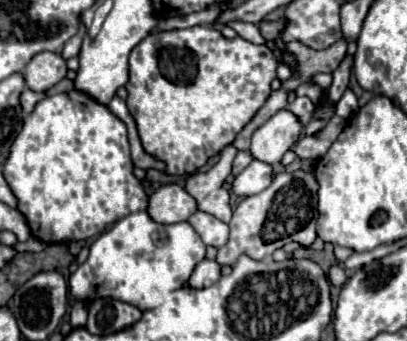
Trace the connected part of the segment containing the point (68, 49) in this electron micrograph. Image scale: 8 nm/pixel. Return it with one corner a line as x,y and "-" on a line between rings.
82,24
82,26
80,26
80,30
78,30
78,34
76,34
74,38
70,38
70,42
66,42
66,46
64,46
64,52
62,52
62,58
66,58
66,60
68,60
68,58
74,58
74,56
78,56
84,36
86,36
86,28
84,28
84,24

